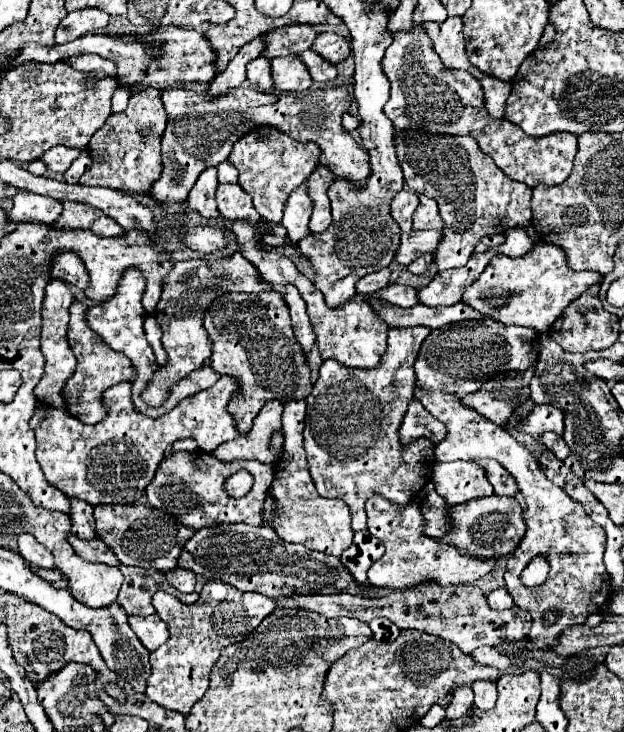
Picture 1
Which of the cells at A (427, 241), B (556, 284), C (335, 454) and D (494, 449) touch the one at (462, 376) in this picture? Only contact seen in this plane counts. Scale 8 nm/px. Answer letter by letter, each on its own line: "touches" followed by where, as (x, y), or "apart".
A: apart
B: touches (512, 324)
C: touches (416, 358)
D: touches (439, 390)

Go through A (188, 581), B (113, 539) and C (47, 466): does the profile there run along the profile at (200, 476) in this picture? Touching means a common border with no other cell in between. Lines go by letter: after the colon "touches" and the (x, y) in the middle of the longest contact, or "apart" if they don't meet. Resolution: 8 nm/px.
A: apart
B: touches (172, 517)
C: touches (156, 470)

